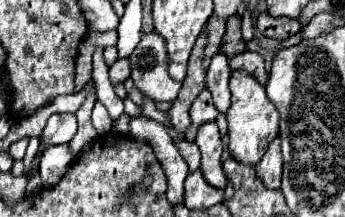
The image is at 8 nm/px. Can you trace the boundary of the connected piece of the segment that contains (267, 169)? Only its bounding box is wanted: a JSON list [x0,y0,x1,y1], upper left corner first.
[256,137,282,189]

